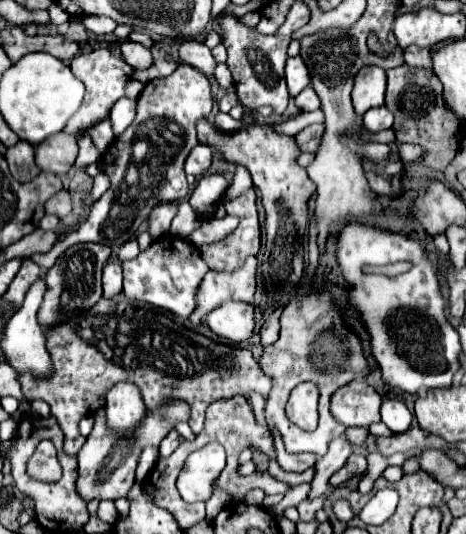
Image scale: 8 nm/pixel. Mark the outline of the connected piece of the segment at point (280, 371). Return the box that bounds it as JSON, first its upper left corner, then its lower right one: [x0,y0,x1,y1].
[260,291,370,457]

